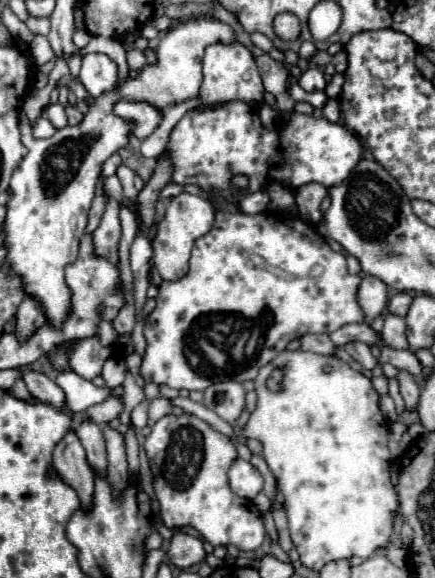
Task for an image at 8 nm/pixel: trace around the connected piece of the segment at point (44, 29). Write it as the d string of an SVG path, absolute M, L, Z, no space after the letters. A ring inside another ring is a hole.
M29 18L27 20L27 28L33 32L33 34L43 34L43 36L47 36L49 34L49 20L47 18L43 18L43 20L37 20L37 18Z

